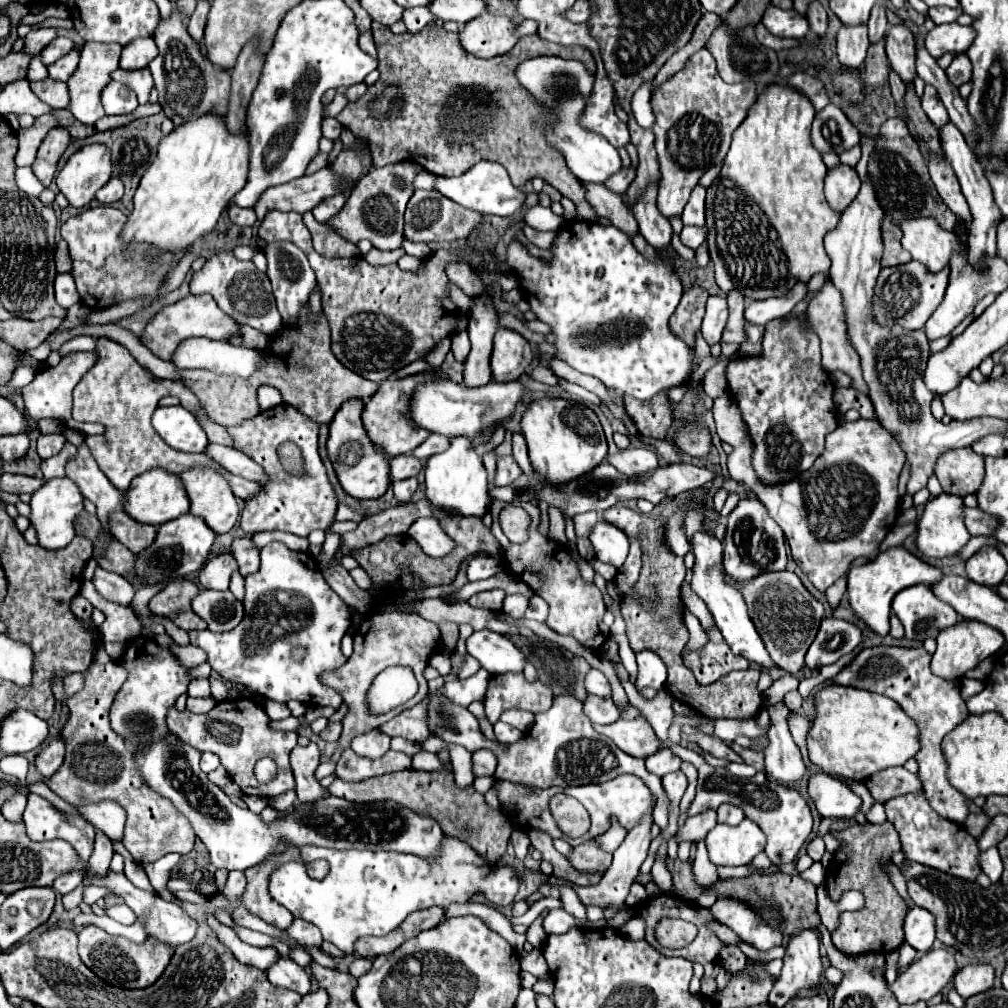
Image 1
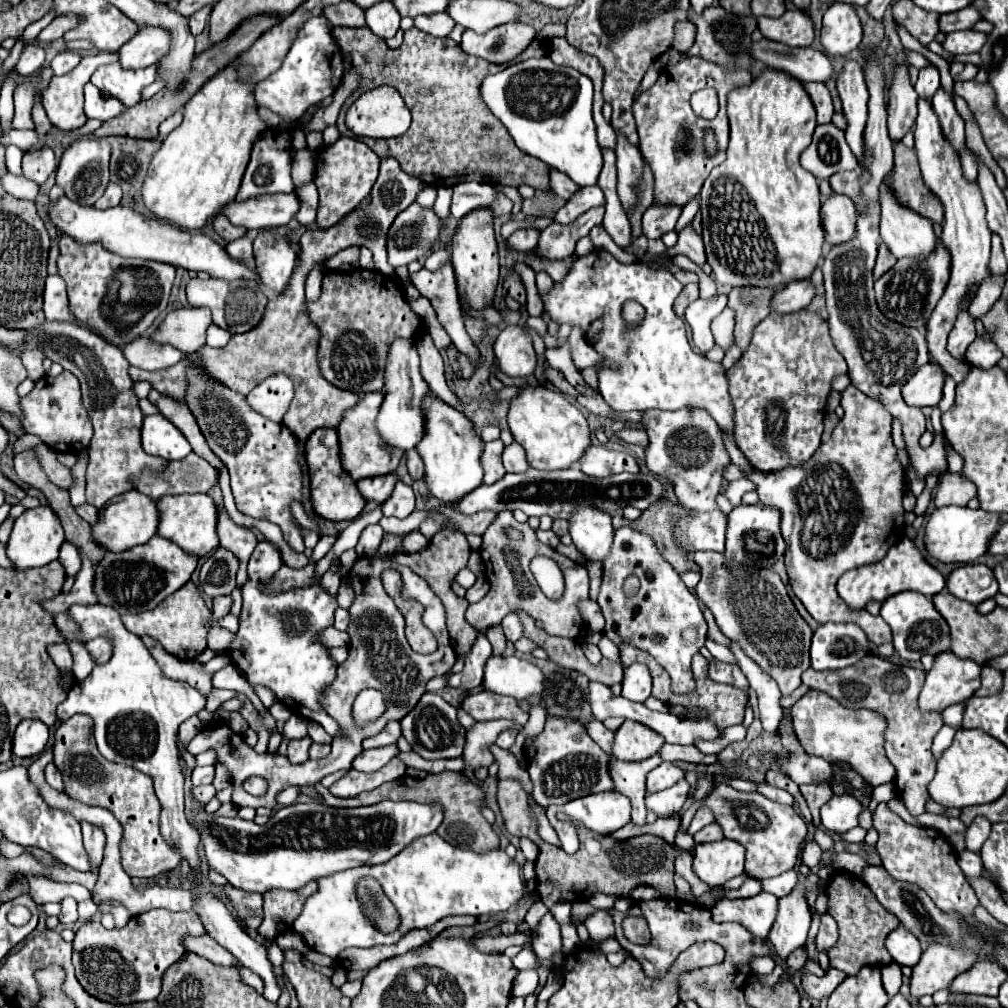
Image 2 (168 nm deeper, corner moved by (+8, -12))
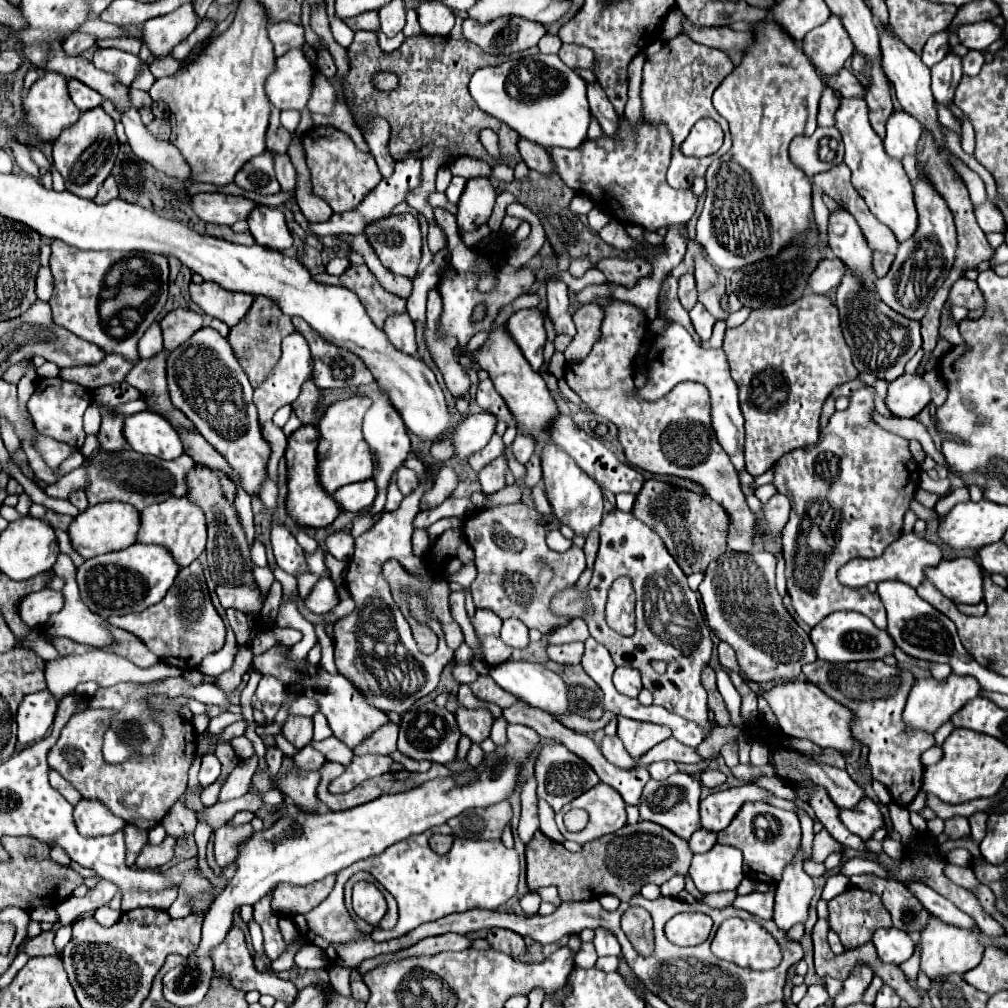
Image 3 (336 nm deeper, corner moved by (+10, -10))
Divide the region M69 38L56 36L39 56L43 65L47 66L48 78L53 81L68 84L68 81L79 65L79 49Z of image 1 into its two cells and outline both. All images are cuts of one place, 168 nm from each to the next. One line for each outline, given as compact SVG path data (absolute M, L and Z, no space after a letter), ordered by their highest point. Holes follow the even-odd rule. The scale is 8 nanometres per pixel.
M56 36L56 38L39 53L39 56L43 61L43 65L50 66L56 63L58 59L61 59L61 57L64 57L64 55L68 55L68 53L74 50L79 50L76 46L76 43L74 43L71 38Z
M74 50L58 59L53 65L47 66L48 78L56 82L68 84L70 77L74 75L79 65L79 57L79 50Z

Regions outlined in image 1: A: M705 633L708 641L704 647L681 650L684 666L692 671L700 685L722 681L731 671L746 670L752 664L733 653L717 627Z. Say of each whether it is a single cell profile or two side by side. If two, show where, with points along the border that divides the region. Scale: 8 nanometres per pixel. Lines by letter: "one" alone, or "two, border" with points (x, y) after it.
A: one

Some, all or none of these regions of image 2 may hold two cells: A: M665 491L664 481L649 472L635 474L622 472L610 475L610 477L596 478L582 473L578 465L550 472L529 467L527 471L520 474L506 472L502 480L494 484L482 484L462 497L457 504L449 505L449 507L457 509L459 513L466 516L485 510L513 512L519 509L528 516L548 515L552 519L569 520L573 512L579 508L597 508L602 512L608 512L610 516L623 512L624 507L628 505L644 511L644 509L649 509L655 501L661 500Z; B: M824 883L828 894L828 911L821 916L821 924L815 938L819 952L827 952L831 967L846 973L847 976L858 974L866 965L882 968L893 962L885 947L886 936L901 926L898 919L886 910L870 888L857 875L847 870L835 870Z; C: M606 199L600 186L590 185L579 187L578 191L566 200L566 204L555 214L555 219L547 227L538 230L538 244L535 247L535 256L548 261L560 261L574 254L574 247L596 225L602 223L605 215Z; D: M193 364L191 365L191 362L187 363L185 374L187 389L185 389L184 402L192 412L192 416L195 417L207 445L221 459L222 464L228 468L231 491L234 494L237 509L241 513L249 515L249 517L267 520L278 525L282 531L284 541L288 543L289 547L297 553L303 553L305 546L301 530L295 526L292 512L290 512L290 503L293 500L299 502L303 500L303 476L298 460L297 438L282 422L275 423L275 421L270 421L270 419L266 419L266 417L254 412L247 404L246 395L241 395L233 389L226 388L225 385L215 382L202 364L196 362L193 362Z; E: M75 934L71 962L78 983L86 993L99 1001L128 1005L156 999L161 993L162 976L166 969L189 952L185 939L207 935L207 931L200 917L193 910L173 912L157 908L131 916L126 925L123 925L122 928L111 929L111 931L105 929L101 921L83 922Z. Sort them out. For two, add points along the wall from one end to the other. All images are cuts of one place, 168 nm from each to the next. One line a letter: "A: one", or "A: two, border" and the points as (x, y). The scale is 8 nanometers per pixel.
A: one
B: two, border (827, 911), (835, 920), (838, 931), (836, 942), (827, 952)
C: two, border (604, 206), (589, 208), (571, 223), (563, 224), (552, 221)
D: one
E: one

